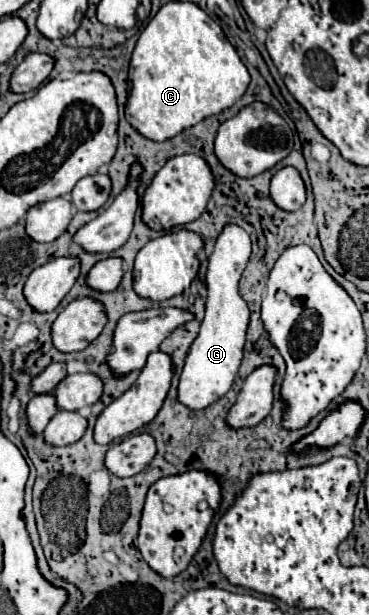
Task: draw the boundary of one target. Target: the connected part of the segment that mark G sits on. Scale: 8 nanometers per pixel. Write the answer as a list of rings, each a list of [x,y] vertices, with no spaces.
[[[227,224],[217,238],[215,250],[209,258],[207,268],[207,310],[201,324],[199,336],[191,344],[191,350],[185,360],[183,374],[179,378],[179,402],[191,410],[209,408],[215,400],[223,398],[237,376],[237,370],[243,360],[243,344],[249,326],[249,308],[243,296],[239,294],[239,278],[251,256],[249,234],[235,226]]]

